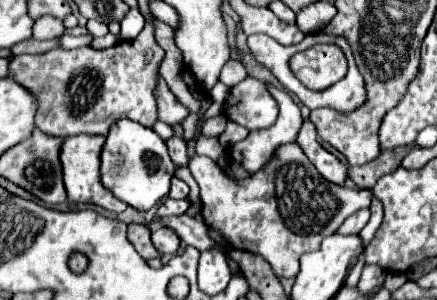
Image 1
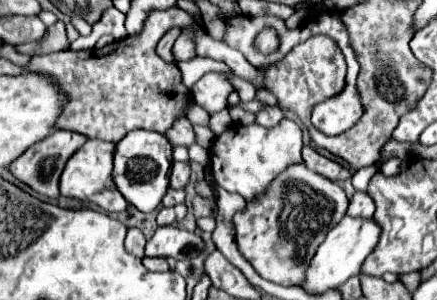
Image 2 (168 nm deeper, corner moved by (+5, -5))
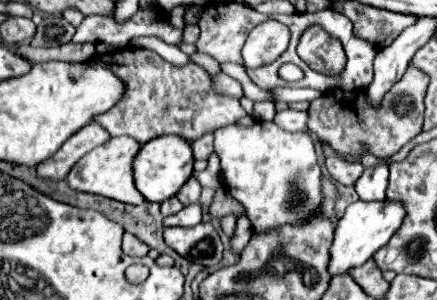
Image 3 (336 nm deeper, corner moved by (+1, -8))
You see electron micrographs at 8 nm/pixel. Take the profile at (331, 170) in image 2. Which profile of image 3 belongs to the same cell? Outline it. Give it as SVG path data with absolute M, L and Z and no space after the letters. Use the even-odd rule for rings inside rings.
M330 156L330 158L326 158L326 168L328 168L330 176L336 182L346 184L346 186L354 184L362 176L362 172L364 172L364 168L362 168L360 162L348 162L342 156Z

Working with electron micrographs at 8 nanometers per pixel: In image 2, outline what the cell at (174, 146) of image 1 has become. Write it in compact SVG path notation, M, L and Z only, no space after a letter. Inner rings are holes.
M174 163L170 187L172 189L186 189L188 181L190 181L190 165L188 163Z

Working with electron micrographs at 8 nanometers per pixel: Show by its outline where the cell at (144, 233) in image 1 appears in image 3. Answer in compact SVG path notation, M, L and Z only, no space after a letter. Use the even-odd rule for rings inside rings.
M124 234L124 242L122 242L122 250L128 254L128 256L146 256L148 254L148 246L138 240L134 234Z

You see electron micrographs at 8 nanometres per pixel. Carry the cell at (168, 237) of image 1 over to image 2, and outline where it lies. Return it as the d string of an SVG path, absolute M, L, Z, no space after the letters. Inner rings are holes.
M158 227L154 237L146 243L146 257L174 257L192 259L204 253L206 245L200 235L180 229L180 227Z

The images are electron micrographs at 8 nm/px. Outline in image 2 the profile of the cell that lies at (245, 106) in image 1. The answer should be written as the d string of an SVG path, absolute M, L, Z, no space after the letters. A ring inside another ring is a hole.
M266 107L256 115L256 123L264 127L274 127L284 119L284 111L280 107Z

